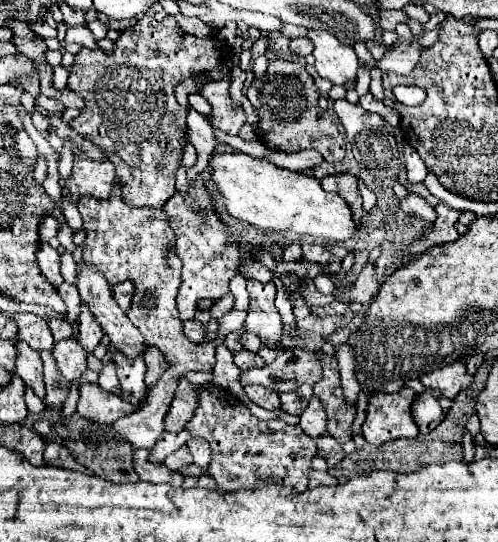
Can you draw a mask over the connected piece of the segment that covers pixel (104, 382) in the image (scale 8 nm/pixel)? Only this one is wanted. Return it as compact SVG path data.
M114 363L104 365L104 369L100 371L100 377L98 377L98 385L108 393L116 393L116 395L122 393L120 391L120 381L116 377L116 365Z

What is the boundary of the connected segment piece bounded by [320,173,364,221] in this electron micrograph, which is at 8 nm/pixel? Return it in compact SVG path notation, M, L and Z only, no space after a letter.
M338 173L338 175L330 175L330 177L322 177L320 183L322 183L322 187L326 191L336 191L338 195L342 195L348 201L348 205L350 205L352 215L356 217L356 221L360 221L364 217L362 195L358 191L358 179L354 175Z

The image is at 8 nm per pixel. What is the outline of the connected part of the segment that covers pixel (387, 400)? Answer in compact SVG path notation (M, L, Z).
M408 387L398 393L372 393L362 423L362 437L370 445L382 445L398 437L416 437L418 427L410 415L414 397L416 393Z

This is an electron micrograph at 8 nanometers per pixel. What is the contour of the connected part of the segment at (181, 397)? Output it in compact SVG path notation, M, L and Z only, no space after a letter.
M180 379L176 397L172 399L170 411L166 415L166 431L182 431L192 419L192 409L196 409L196 389L200 389L200 385Z

